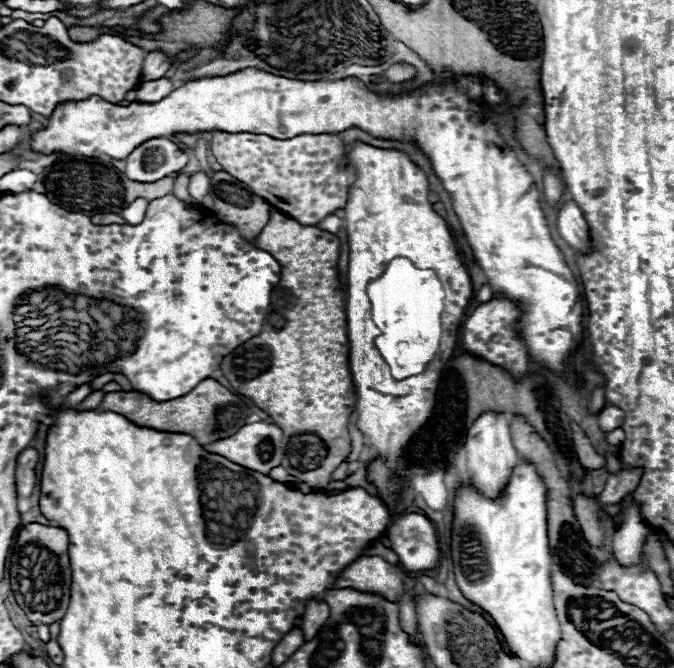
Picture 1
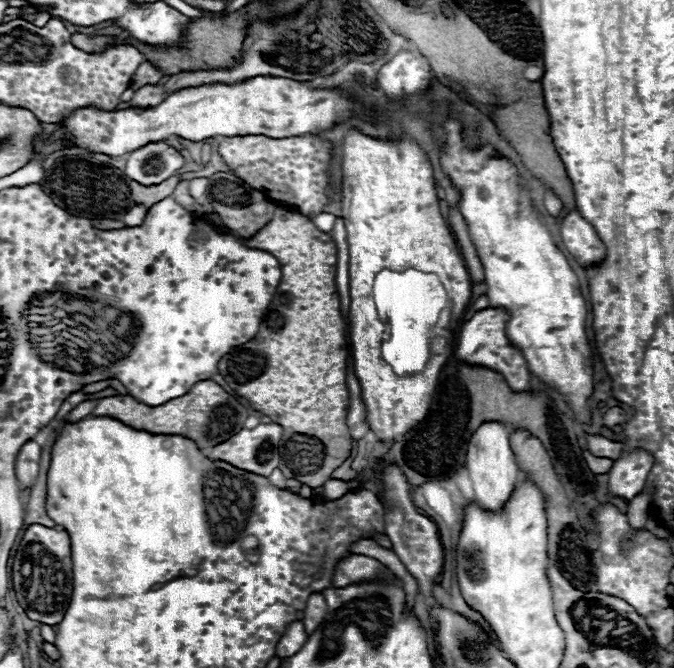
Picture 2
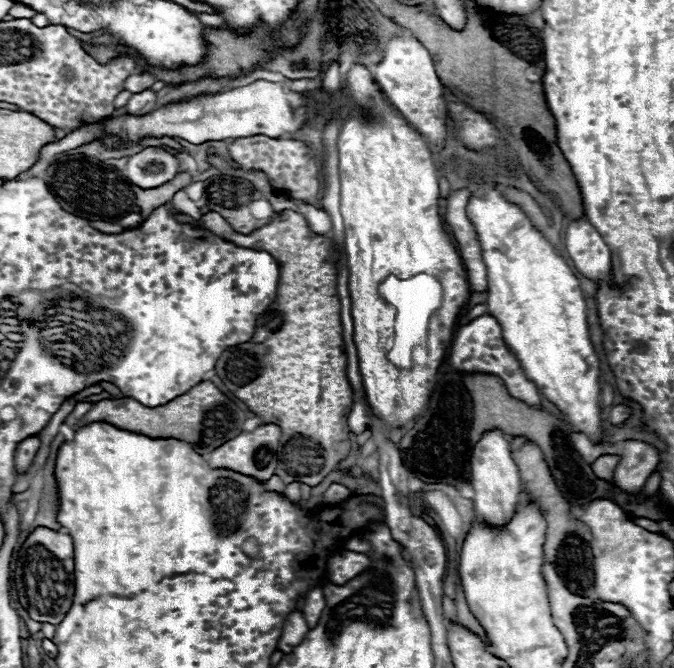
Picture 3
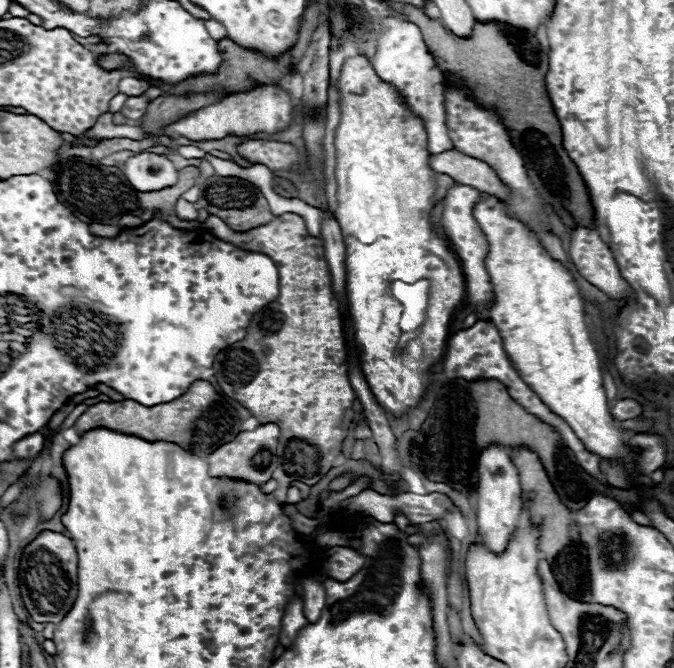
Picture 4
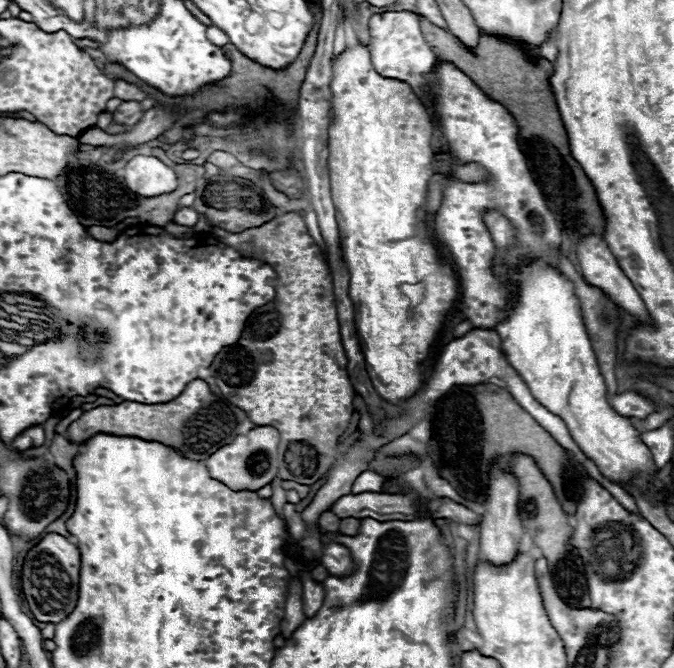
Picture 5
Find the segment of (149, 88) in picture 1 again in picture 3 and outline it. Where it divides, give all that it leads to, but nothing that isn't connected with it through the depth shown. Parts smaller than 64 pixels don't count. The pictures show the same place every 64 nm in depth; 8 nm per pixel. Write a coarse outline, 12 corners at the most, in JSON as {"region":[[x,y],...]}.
{"region":[[150,90],[132,94],[126,112],[144,116],[154,110],[156,94]]}

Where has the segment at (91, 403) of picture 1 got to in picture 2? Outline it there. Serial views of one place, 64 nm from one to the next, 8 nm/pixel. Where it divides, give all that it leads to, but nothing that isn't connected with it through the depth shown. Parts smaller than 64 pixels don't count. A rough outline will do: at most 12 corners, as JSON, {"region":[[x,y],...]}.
{"region":[[85,400],[66,417],[78,422],[96,407],[97,400]]}

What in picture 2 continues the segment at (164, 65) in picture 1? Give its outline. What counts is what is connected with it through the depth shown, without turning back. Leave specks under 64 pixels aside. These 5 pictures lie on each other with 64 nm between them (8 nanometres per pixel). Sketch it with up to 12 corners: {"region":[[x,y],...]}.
{"region":[[142,62],[132,76],[130,88],[156,84],[160,74],[150,62]]}

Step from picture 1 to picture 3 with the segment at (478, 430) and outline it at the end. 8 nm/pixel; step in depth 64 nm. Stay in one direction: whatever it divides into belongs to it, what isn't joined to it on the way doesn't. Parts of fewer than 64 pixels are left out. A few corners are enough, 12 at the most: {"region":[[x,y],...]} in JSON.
{"region":[[486,432],[472,450],[476,518],[504,528],[522,492],[510,442]]}

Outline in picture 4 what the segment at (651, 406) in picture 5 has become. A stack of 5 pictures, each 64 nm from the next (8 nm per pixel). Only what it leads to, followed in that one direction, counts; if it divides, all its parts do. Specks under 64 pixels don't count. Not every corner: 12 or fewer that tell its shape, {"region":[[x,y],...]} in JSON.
{"region":[[632,398],[616,400],[612,416],[618,420],[638,418],[642,404]]}

